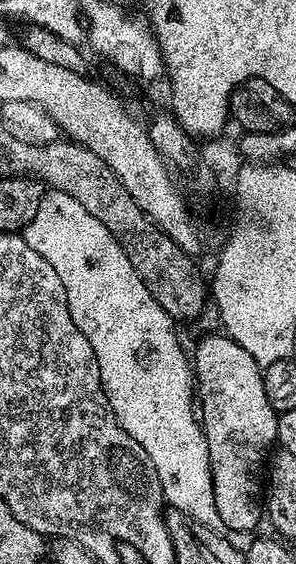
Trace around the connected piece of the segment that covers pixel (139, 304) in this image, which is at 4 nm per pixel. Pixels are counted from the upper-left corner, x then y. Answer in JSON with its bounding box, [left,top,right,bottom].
[23,191,225,532]

